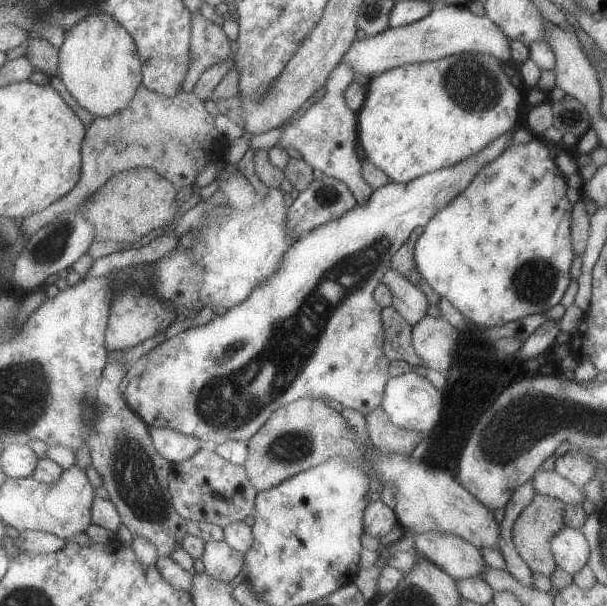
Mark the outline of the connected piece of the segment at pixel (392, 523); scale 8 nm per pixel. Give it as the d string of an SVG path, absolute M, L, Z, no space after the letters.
M381 500L370 501L366 505L363 525L366 526L367 535L380 538L402 534L394 511L387 507Z

